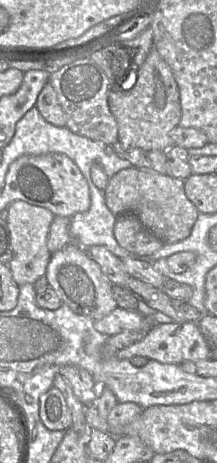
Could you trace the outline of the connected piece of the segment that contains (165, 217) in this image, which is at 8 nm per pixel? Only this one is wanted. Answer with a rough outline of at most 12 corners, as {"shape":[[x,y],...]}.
{"shape":[[133,166],[109,178],[115,216],[136,214],[164,244],[200,213],[184,180]]}

